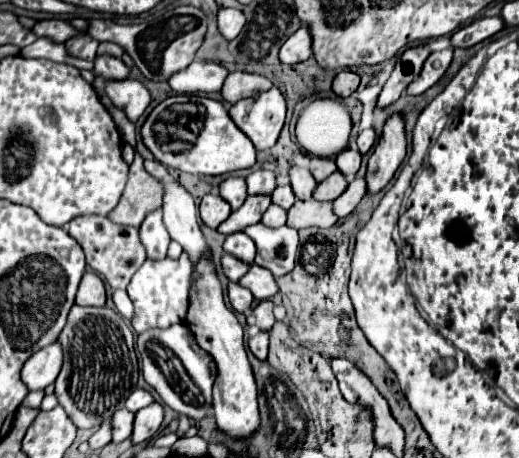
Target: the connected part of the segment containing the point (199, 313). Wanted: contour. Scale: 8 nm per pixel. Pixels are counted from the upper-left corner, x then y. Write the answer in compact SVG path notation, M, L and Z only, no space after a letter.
M204 252L196 262L198 278L190 286L190 306L186 314L186 326L194 334L198 346L208 352L216 362L216 382L214 382L214 416L220 430L234 438L248 438L258 426L258 402L256 402L256 382L244 350L244 332L232 310L224 304L222 284L212 262L212 252Z

